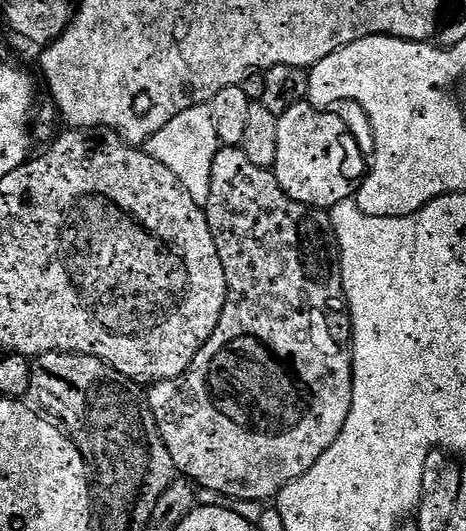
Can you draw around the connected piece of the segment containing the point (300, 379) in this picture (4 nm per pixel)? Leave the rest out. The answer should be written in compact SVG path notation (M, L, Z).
M223 146L217 151L215 166L211 172L211 194L208 204L204 205L205 216L217 237L217 249L225 264L229 283L229 300L221 315L219 326L211 338L199 350L193 364L179 378L158 380L148 389L149 405L155 422L161 431L163 442L174 459L176 471L194 480L199 488L217 491L221 495L236 500L267 500L280 497L281 492L291 482L303 478L331 446L343 434L343 428L353 406L353 346L351 343L351 317L347 311L345 287L341 281L341 248L328 211L312 208L297 202L285 193L276 171L256 164L240 146Z

